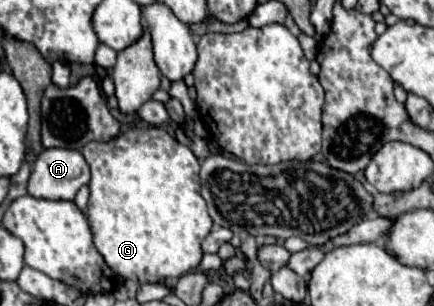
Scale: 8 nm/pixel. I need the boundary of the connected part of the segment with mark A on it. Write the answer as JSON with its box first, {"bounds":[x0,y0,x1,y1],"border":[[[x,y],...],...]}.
{"bounds":[28,149,90,201],"border":[[[44,149],[38,159],[32,165],[30,181],[28,181],[28,193],[32,197],[40,199],[68,199],[72,201],[76,197],[76,191],[90,181],[90,169],[86,159],[76,149]]]}

